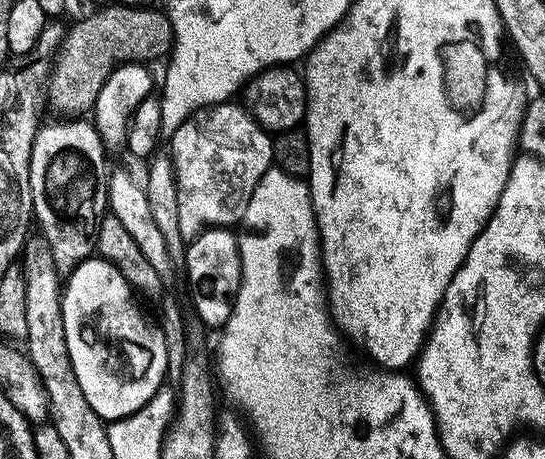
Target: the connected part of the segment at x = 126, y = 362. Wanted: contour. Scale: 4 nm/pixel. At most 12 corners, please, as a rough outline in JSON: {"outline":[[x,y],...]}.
{"outline":[[92,255],[65,277],[73,375],[104,422],[164,384],[165,339]]}

